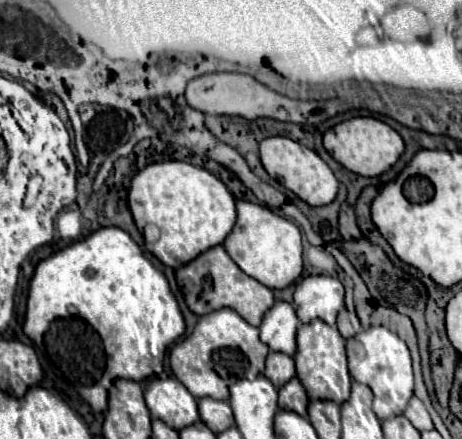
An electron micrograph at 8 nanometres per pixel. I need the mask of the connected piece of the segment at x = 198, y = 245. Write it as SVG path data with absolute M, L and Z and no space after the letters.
M169 160L169 162L152 162L143 168L129 186L129 210L133 214L133 220L139 228L139 232L145 234L147 226L157 226L159 228L159 238L157 240L145 240L147 250L157 256L165 266L169 268L181 268L183 264L191 262L195 256L199 256L201 252L223 244L223 240L227 238L227 234L233 230L235 226L235 200L231 196L231 192L227 190L227 186L213 176L211 172L207 172L201 166L193 166L188 162L177 162L177 160Z

